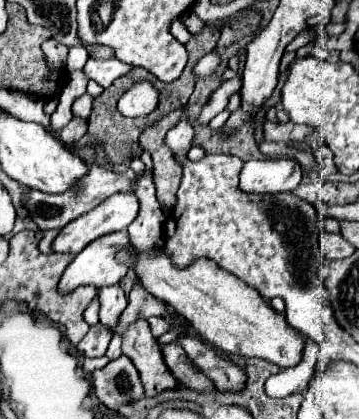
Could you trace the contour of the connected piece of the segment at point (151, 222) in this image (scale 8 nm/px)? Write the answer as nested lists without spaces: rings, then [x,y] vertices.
[[[147,171],[143,173],[141,179],[137,179],[135,195],[138,197],[141,208],[135,220],[127,228],[131,243],[137,245],[139,249],[163,245],[165,215],[159,209],[153,179]]]

